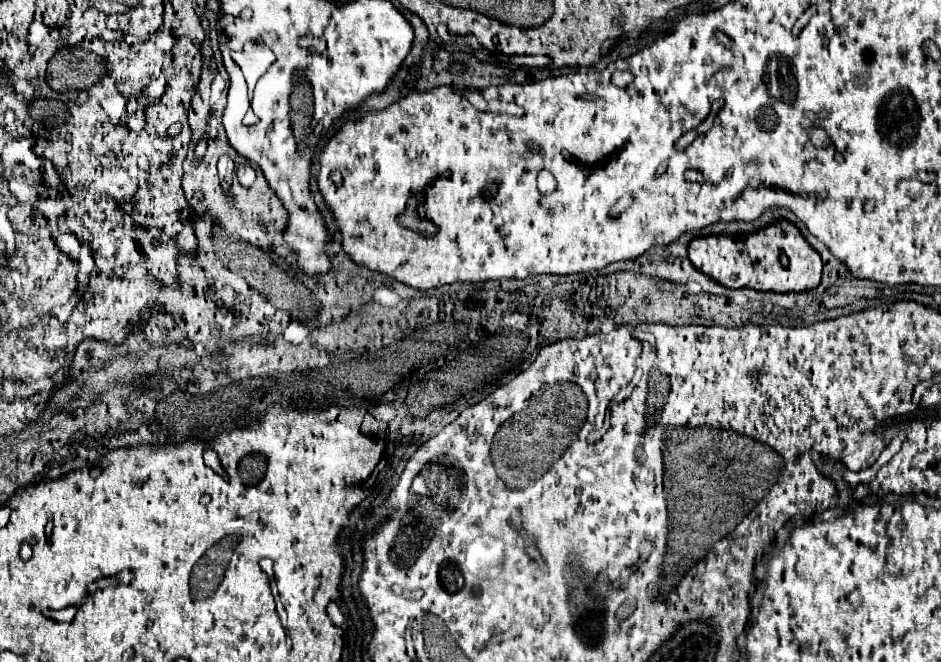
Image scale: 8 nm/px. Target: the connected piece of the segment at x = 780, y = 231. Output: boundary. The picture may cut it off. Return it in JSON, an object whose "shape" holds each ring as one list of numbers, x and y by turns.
{"shape":[[774,221,748,235,708,235,698,237,688,247,692,265,724,287,750,287,758,291,800,293,820,285,822,259,808,245,802,233,788,221]]}

